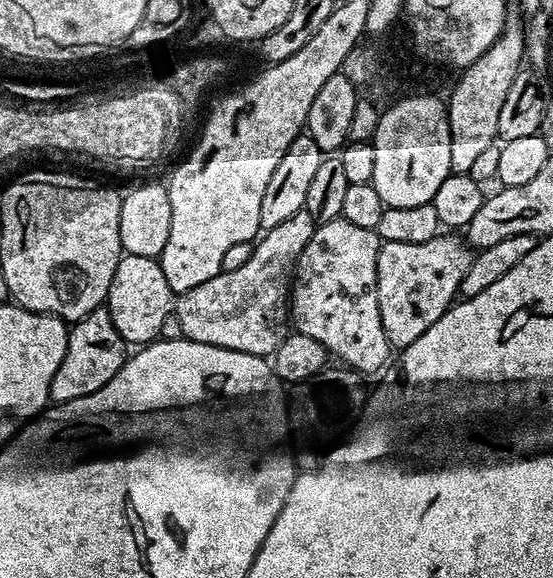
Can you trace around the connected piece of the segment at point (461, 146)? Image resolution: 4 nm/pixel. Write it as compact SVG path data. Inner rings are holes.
M507 23L500 38L472 62L472 66L461 69L454 89L448 95L446 113L450 119L450 141L452 142L451 173L468 174L472 170L474 160L483 150L488 150L498 140L500 126L500 110L504 107L504 98L508 98L508 90L512 90L512 82L519 72L523 71L527 59L525 34L521 23Z

